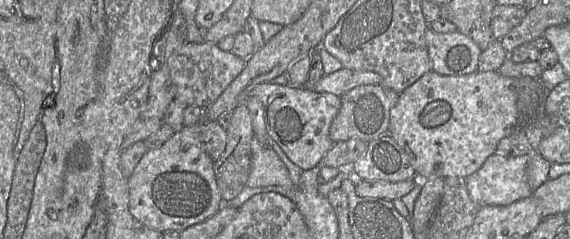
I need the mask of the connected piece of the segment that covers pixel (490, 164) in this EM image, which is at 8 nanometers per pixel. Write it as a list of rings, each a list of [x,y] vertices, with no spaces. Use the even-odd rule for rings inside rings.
[[[495,152],[489,156],[479,170],[465,179],[471,199],[480,206],[507,206],[518,200],[532,196],[533,191],[526,178],[528,160],[528,155],[510,156]]]

